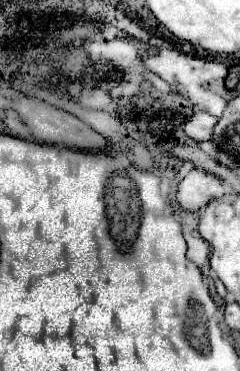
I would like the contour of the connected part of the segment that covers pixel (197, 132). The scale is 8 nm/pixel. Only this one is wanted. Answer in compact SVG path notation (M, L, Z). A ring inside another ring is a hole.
M196 113L186 123L186 133L188 133L188 137L192 137L196 141L210 141L216 123L218 123L218 119L214 115L210 115L210 113Z

